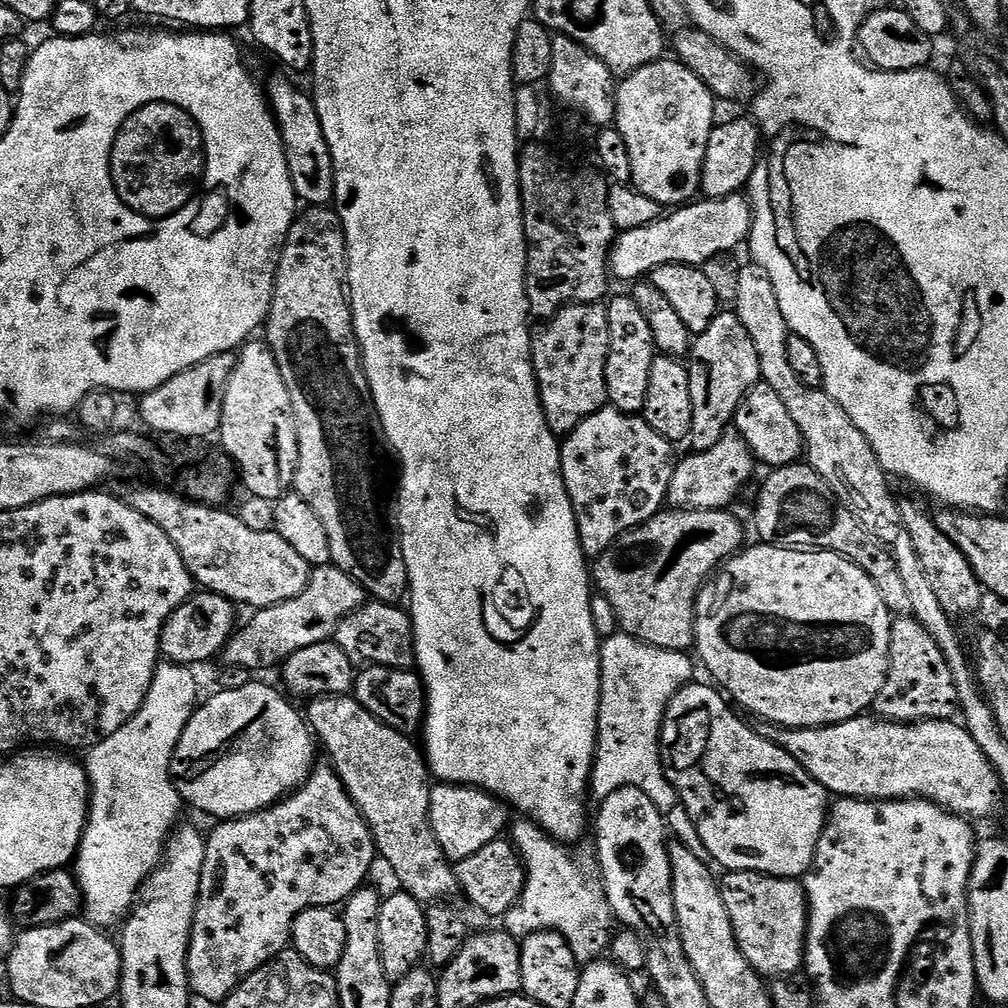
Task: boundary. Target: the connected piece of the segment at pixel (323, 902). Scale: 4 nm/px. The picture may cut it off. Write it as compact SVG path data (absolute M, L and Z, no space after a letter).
M317 763L308 779L295 792L285 796L281 803L274 804L271 808L264 808L261 812L255 812L252 816L238 816L234 820L217 823L215 825L217 828L212 833L210 831L207 833L206 862L202 866L202 882L196 903L196 917L192 923L192 937L188 947L188 986L195 995L197 992L202 999L209 1000L212 1004L219 1005L227 1000L228 995L239 984L246 978L250 978L250 974L254 974L254 970L266 966L274 957L289 947L292 924L296 921L298 914L302 914L308 908L331 908L343 905L359 888L365 887L367 880L364 879L367 878L372 863L377 863L376 843L372 841L372 835L358 806L348 796L348 791L342 786L331 763L323 763Z

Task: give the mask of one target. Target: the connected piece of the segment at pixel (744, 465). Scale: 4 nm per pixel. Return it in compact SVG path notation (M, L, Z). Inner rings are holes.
M735 426L729 428L722 434L722 438L718 438L716 445L710 446L710 450L688 454L685 460L683 457L677 463L670 478L667 507L695 512L731 509L736 495L747 486L748 479L752 476L752 464L754 465L754 457L750 446L746 446L746 438L742 438Z

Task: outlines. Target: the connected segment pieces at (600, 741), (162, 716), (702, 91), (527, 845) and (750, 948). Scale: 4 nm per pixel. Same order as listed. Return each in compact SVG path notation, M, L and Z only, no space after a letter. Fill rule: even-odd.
M617 631L600 646L600 717L598 718L598 738L596 739L596 761L592 764L590 796L599 802L610 798L614 790L637 788L658 806L658 810L668 813L678 807L676 787L668 781L664 773L664 763L660 760L660 732L664 729L664 715L668 703L681 692L687 684L693 683L692 660L688 652L662 650L650 646L638 638Z
M160 662L156 665L156 673L152 679L152 685L148 691L148 699L142 702L142 706L138 710L138 714L134 714L134 718L130 718L130 722L126 722L126 726L122 726L122 730L114 730L114 734L110 734L110 738L106 738L102 742L98 742L93 748L87 749L86 767L88 769L88 785L92 788L90 797L90 807L88 809L88 825L84 828L84 836L80 840L80 849L76 851L74 861L74 875L76 881L80 883L80 894L83 900L83 915L88 923L96 925L101 930L112 930L112 927L123 925L128 919L129 912L132 911L137 903L140 890L144 886L144 881L160 867L164 849L168 843L168 837L172 835L177 827L178 821L181 819L180 808L182 809L182 801L178 790L172 781L172 759L174 758L174 750L178 746L178 742L182 738L182 730L186 730L186 726L190 722L190 718L196 713L198 707L198 699L196 700L196 676L191 667L182 664L170 664Z
M661 58L641 68L640 71L625 76L616 90L616 131L626 138L630 149L632 184L646 198L654 198L665 209L672 210L697 199L702 178L702 162L706 158L706 142L717 123L718 101L712 91L685 65L675 58Z
M520 818L515 824L510 828L510 839L524 861L524 889L516 905L502 917L503 931L520 942L539 932L557 932L566 938L577 964L587 966L601 959L609 951L614 935L614 917L603 887L584 873L565 845L553 840L531 819Z
M728 872L725 880L719 881L720 894L722 902L726 904L726 914L730 916L734 938L738 942L738 946L742 950L742 954L746 958L746 962L750 962L752 969L756 971L762 978L792 978L797 974L796 971L805 967L804 962L804 940L808 936L808 899L804 893L803 883L799 879L789 878L787 876L763 876L761 872Z

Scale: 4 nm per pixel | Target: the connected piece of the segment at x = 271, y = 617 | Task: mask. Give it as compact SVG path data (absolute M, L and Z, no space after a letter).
M333 563L313 568L309 586L302 590L302 594L298 594L298 598L253 611L249 615L252 617L249 618L248 625L245 628L244 625L237 627L222 653L223 659L226 658L228 664L253 670L259 670L263 664L279 665L298 650L306 650L306 646L318 646L331 641L341 622L365 603L364 588L354 582L350 574Z

